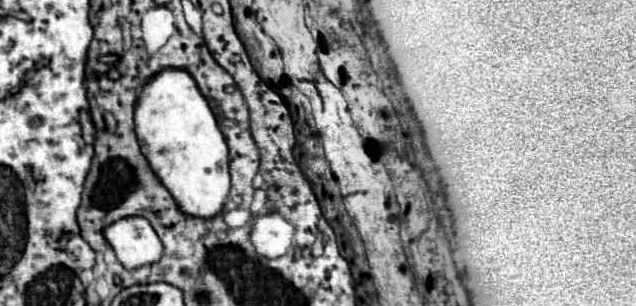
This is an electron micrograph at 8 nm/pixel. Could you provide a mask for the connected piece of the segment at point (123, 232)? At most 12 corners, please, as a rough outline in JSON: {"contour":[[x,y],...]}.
{"contour":[[141,216],[107,226],[103,236],[127,270],[161,260],[163,244]]}

